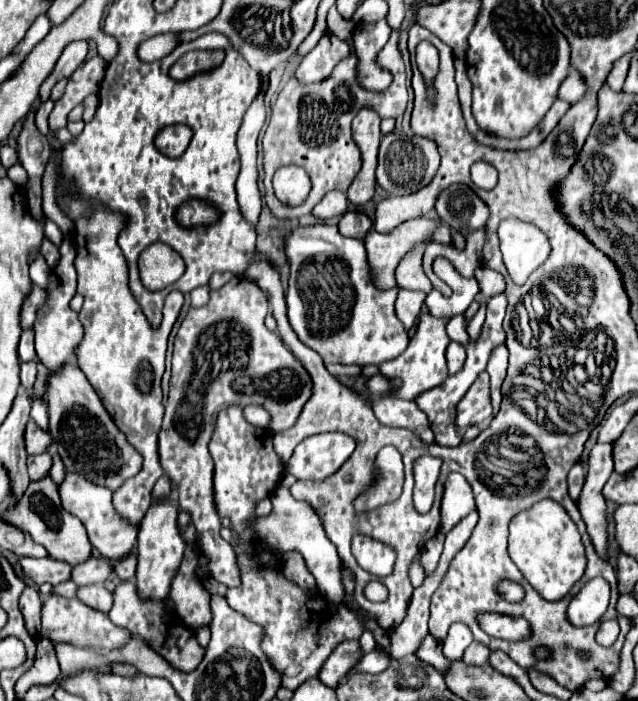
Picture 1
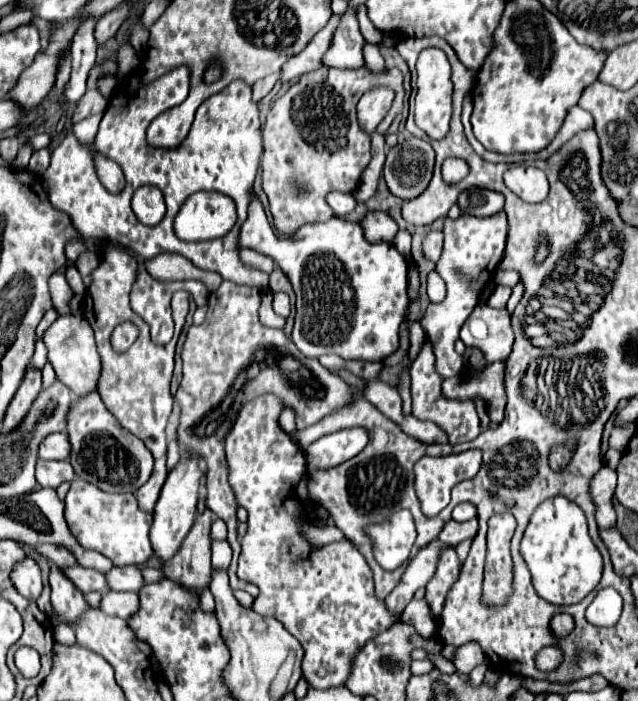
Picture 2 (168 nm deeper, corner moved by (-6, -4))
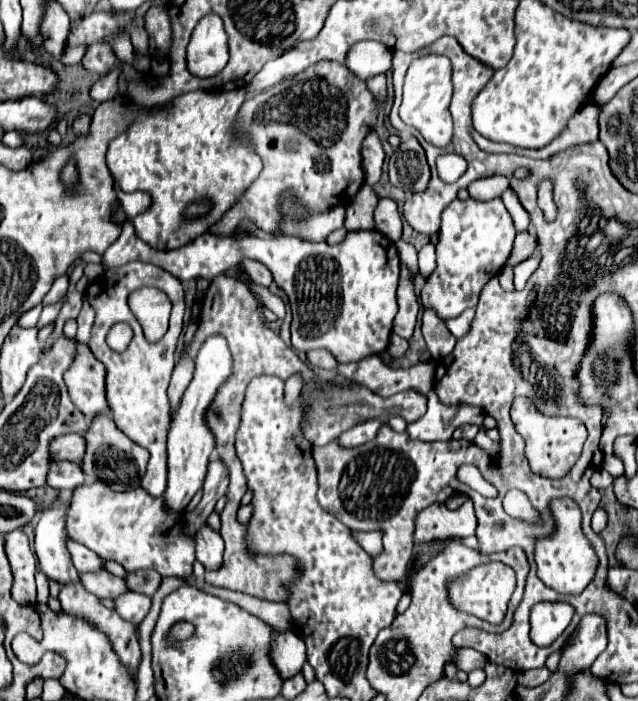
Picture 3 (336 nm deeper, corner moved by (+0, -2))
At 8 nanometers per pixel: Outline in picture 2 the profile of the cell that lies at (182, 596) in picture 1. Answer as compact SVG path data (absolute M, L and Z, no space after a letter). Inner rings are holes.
M209 509L197 515L179 551L163 567L169 579L193 587L197 593L209 585L211 577L211 523L213 513Z

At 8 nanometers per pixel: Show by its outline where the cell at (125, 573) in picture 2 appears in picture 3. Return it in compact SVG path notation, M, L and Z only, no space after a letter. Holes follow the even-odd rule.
M133 571L125 575L127 587L131 591L139 591L143 595L153 595L161 583L161 575L157 571Z

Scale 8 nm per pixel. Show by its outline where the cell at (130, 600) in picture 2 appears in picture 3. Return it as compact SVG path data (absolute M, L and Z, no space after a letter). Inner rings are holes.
M127 591L127 595L119 595L119 599L113 599L113 603L121 619L127 619L129 623L135 623L135 625L143 621L143 617L151 607L151 599L147 595L139 595L133 591Z

